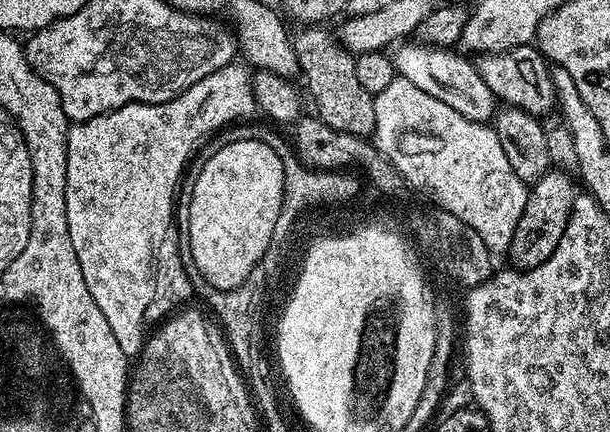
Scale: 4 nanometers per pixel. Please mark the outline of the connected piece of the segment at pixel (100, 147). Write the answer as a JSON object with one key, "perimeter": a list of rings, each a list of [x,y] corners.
{"perimeter":[[[234,61],[203,77],[191,89],[187,89],[182,95],[176,95],[171,101],[166,103],[129,103],[126,107],[120,107],[114,111],[108,111],[106,115],[96,115],[90,119],[84,119],[81,123],[73,123],[69,128],[67,137],[67,229],[71,229],[71,245],[75,245],[75,257],[79,257],[79,269],[83,269],[83,281],[87,281],[87,289],[91,289],[91,297],[95,297],[95,305],[99,305],[103,317],[107,317],[107,325],[111,325],[111,333],[115,333],[115,341],[119,341],[119,349],[130,357],[140,356],[145,347],[147,338],[146,315],[149,311],[149,247],[165,235],[165,223],[175,223],[175,213],[173,213],[173,198],[177,195],[177,182],[181,179],[181,174],[190,166],[191,160],[198,150],[201,139],[216,133],[220,127],[225,127],[228,123],[233,123],[236,119],[245,119],[249,114],[257,111],[257,96],[255,94],[255,75],[244,62]]]}

